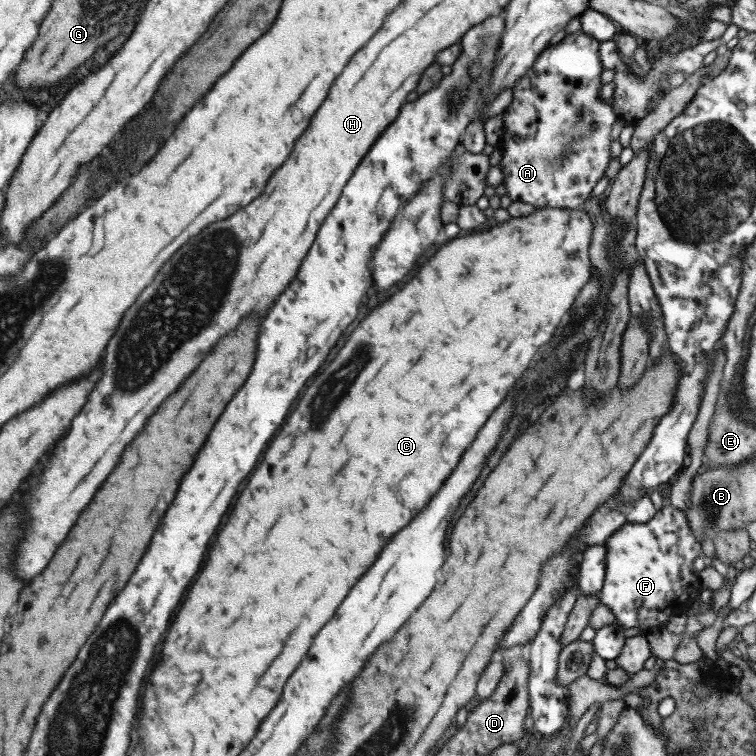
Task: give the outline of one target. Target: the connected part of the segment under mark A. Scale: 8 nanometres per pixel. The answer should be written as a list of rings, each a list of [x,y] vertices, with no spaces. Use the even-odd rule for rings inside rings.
[[[581,31],[565,35],[559,42],[548,46],[539,53],[539,56],[533,61],[530,69],[526,70],[526,75],[518,80],[518,83],[511,89],[511,101],[508,107],[502,111],[503,115],[503,133],[500,141],[496,144],[501,150],[501,160],[497,164],[497,168],[501,171],[501,184],[505,186],[505,194],[512,202],[525,202],[538,207],[551,207],[560,209],[577,209],[580,205],[588,200],[593,186],[603,175],[603,171],[607,168],[609,162],[609,131],[614,121],[614,112],[609,103],[599,97],[599,89],[602,84],[599,82],[599,74],[602,71],[602,64],[598,57],[599,41],[592,39],[588,34]]]

